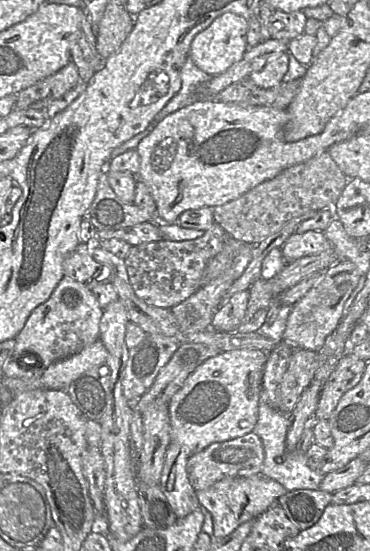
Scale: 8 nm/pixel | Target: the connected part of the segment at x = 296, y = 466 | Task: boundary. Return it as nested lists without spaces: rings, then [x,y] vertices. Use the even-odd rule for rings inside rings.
[[[261,391],[258,419],[252,430],[260,438],[264,448],[264,460],[260,473],[279,482],[287,491],[300,489],[320,490],[319,485],[325,474],[321,474],[308,466],[305,452],[289,450],[286,447],[286,436],[289,426],[290,418],[288,414],[280,412],[263,402]]]

